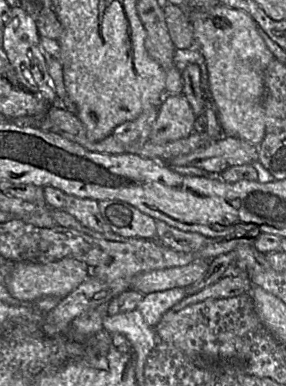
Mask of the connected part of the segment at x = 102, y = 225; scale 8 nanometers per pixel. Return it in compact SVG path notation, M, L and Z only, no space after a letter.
M65 193L64 196L62 209L77 219L84 227L98 233L110 232L100 213L99 200L79 198Z

